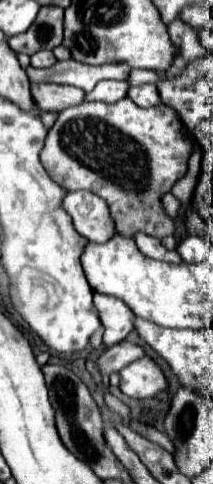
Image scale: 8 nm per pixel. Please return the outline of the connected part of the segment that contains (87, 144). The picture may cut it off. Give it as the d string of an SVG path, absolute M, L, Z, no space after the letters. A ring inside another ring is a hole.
M123 97L123 101L115 103L91 101L61 111L45 139L41 163L59 187L67 191L87 189L105 199L117 235L133 239L135 233L147 233L155 239L163 239L167 235L175 235L175 221L169 215L165 215L161 199L187 173L189 155L191 143L183 135L183 125L177 117L177 111L173 111L165 103L143 109L137 107L129 97Z

